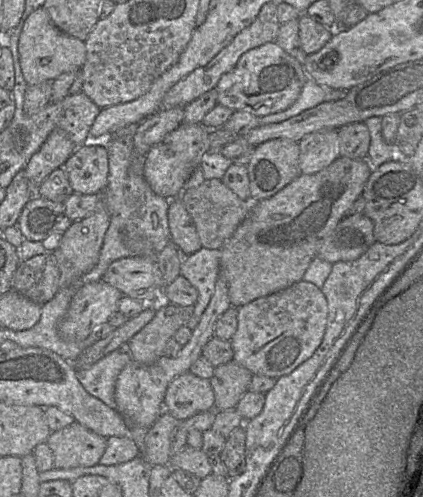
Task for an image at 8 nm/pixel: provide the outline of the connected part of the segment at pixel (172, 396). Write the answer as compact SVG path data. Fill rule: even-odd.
M189 371L173 379L167 386L163 412L167 412L178 420L187 420L199 413L213 410L215 395L210 379L200 378Z

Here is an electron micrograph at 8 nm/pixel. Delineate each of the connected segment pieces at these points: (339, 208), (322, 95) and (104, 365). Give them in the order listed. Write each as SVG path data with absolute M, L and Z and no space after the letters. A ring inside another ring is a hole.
M339 156L317 173L300 174L270 198L251 202L248 215L220 249L220 274L227 283L231 307L239 308L301 281L311 261L317 257L322 239L349 214L357 198L362 195L373 169L365 158Z
M308 79L298 99L286 110L260 117L260 125L279 123L290 119L303 111L325 102L340 100L345 91L317 84Z
M120 348L104 356L90 367L77 370L77 377L89 394L116 409L116 380L122 369L131 361L129 352L125 348Z

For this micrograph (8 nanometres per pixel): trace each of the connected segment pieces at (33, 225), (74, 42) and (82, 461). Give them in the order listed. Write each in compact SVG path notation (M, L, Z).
M33 196L23 208L17 228L26 240L42 242L51 234L63 234L73 222L65 215L64 203Z
M40 7L25 20L18 40L19 63L27 85L52 82L61 74L79 71L85 62L85 41L57 29L49 14Z
M74 421L51 432L46 443L53 453L54 468L70 469L98 464L105 452L107 438Z

